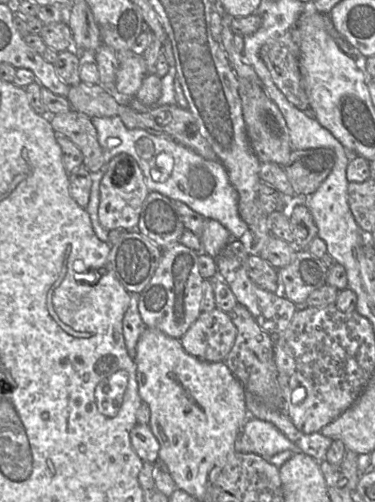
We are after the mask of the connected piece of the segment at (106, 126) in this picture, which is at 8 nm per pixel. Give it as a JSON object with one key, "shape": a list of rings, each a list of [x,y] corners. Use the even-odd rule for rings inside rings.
{"shape":[[[119,116],[94,117],[91,122],[97,131],[106,163],[117,154],[130,155],[142,170],[149,191],[161,193],[173,201],[180,201],[205,219],[218,221],[231,233],[232,239],[239,240],[249,231],[238,212],[238,193],[220,161],[206,160],[171,139],[150,134],[143,129],[128,129]],[[110,137],[119,138],[121,143],[109,148],[107,139]]]}

